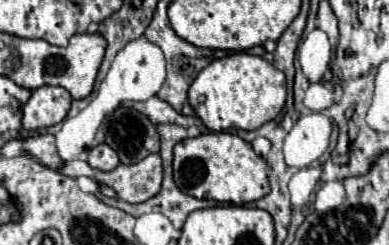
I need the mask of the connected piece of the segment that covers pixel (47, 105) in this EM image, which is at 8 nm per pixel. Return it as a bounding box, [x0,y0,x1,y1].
[22,85,72,131]

